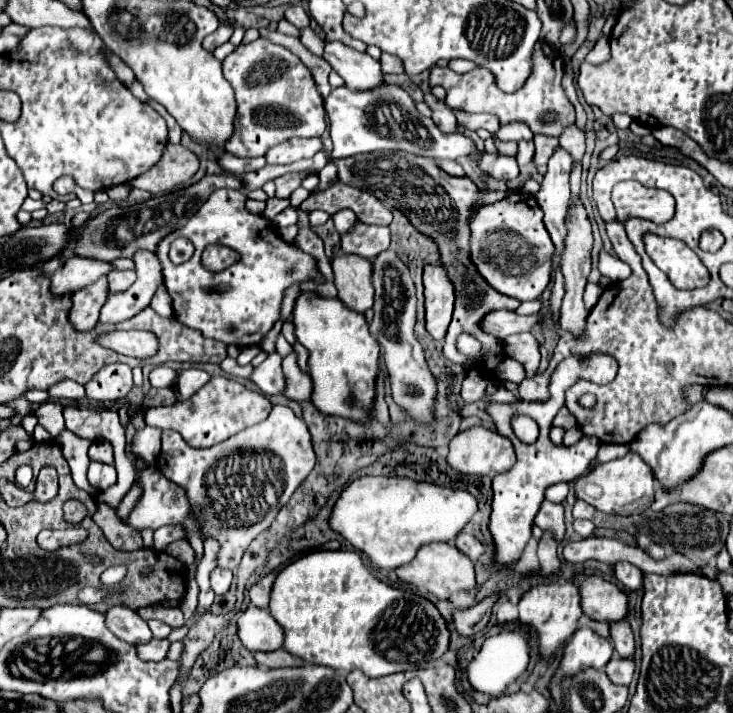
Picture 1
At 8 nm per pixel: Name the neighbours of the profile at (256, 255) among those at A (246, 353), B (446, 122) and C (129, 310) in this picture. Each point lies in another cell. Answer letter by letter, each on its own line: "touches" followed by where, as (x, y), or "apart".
A: touches (250, 345)
B: apart
C: touches (160, 264)

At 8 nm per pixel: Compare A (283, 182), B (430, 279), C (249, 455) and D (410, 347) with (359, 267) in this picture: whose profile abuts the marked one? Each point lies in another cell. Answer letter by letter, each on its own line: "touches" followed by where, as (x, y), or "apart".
A: apart
B: apart
C: apart
D: touches (372, 283)

